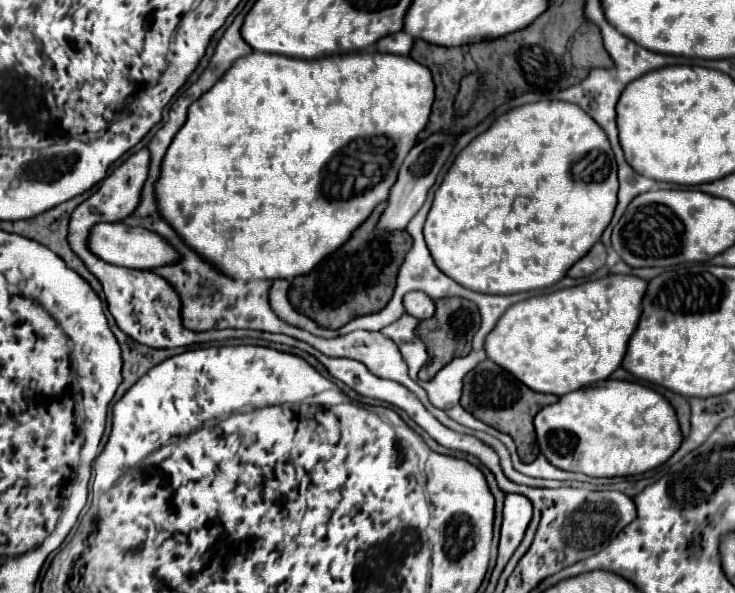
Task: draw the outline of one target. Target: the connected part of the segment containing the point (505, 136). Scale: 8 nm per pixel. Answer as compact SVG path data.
M563 100L523 104L499 116L447 170L425 222L425 242L439 270L465 288L513 294L547 288L583 258L609 226L617 206L617 164L605 132L585 110Z

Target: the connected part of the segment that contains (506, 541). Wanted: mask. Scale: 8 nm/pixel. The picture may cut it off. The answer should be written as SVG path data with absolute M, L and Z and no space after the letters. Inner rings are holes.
M507 494L503 506L503 526L501 526L501 542L499 542L499 556L495 572L501 572L509 558L515 554L525 530L531 522L533 510L531 502L521 494Z

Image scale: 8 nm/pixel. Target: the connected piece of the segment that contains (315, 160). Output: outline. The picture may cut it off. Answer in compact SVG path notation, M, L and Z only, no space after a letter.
M253 52L245 58L239 58L225 74L223 78L217 82L217 86L213 86L207 94L203 94L197 102L191 104L189 108L189 116L187 116L187 122L183 124L183 128L175 134L165 158L163 158L163 170L161 170L161 176L155 184L155 194L157 194L157 202L161 204L159 206L159 212L163 214L163 218L179 232L179 236L193 248L197 250L199 254L203 254L203 258L207 258L207 262L211 262L213 266L217 266L221 272L237 278L237 280L261 280L261 278L267 278L267 280L277 280L277 278L287 278L287 280L293 280L295 276L303 276L303 274L309 274L309 270L313 270L313 266L317 266L325 256L329 256L333 250L337 250L337 246L343 246L347 240L349 240L349 234L353 234L353 230L357 230L357 226L361 226L361 222L365 222L365 218L369 218L369 214L373 212L373 208L379 204L379 202L385 202L389 198L389 190L393 186L393 182L397 180L397 174L399 174L399 168L401 168L401 162L405 160L405 156L409 154L409 150L417 144L417 136L419 132L427 126L429 122L429 114L431 114L431 104L433 104L433 98L435 98L435 84L433 84L433 78L431 78L431 72L429 68L425 68L423 64L415 62L413 58L409 56L393 56L393 54L381 54L381 52L353 52L353 54L337 54L337 56L325 56L325 58L317 58L317 60L299 60L299 58L289 58L289 56L279 56L279 54L265 54L265 52Z

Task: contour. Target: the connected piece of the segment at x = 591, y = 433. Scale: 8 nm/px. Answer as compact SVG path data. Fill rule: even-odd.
M603 380L561 396L535 416L541 454L557 468L595 478L635 476L667 462L683 442L673 406L655 390L625 382Z

